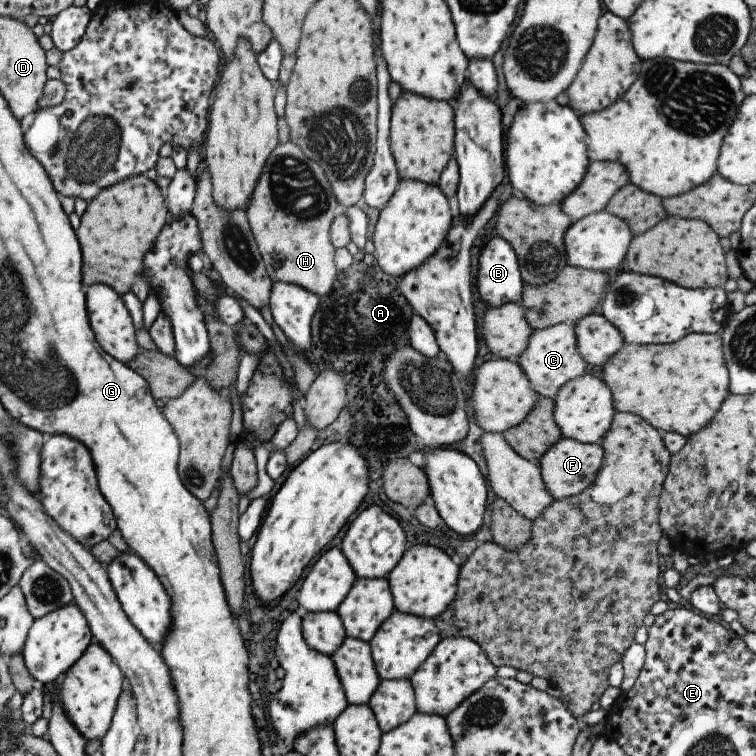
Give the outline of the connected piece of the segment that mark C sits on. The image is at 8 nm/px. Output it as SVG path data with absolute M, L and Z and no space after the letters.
M568 323L535 329L529 335L526 347L515 360L539 396L553 399L562 384L588 371L589 366L581 358L575 343L574 325Z

